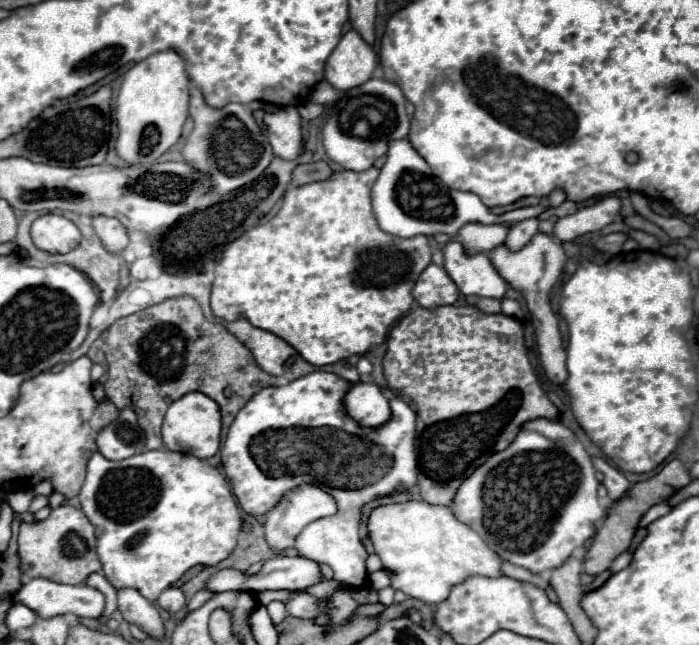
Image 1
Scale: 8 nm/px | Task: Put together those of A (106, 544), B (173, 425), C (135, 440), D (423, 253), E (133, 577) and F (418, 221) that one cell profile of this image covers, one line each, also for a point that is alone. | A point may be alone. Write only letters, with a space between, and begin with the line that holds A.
A E
B
C
D
F

